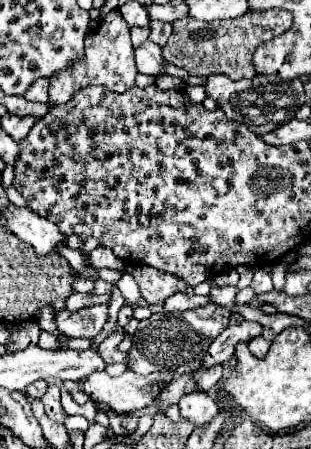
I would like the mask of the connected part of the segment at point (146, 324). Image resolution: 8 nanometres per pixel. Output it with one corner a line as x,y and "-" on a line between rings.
208,304
188,312
156,312
148,320
142,320
138,324
138,330
134,334
134,346
128,356
128,366
138,374
170,372
175,376
184,372
194,372
198,378
198,388
210,390
224,376
224,368
218,365
212,366
210,370
194,370
201,367
200,354
205,353
216,336
228,326
228,318
230,310
218,304

